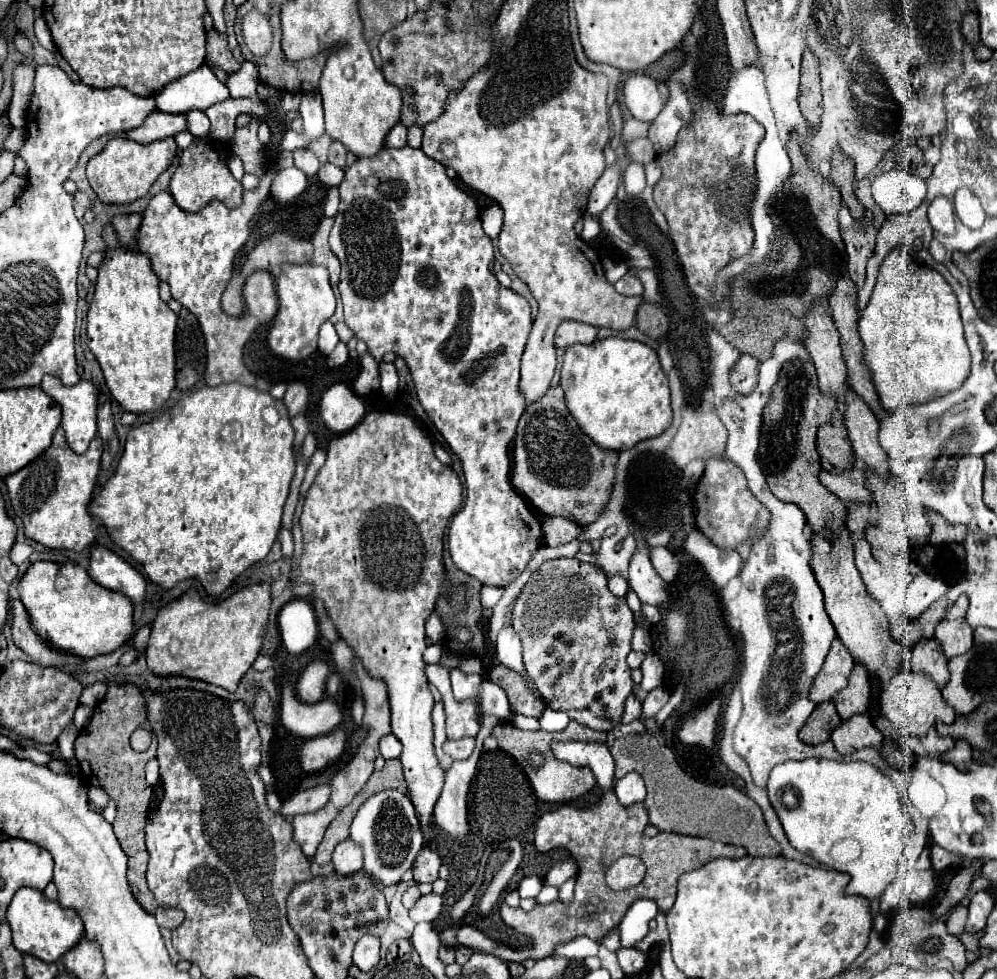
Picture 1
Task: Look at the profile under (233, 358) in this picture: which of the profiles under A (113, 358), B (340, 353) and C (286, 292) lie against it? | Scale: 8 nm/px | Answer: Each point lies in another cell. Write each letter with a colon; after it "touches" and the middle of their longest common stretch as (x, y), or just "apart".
A: touches (150, 264)
B: apart
C: touches (275, 313)

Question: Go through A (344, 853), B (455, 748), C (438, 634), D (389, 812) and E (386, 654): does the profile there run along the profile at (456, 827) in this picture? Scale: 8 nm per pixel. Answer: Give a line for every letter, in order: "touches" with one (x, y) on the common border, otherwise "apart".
A: apart
B: touches (470, 754)
C: apart
D: apart
E: touches (436, 802)

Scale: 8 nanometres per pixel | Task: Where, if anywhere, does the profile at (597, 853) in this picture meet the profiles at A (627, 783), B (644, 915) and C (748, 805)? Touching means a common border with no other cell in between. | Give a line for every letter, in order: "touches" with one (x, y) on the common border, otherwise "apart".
A: touches (621, 803)
B: touches (635, 901)
C: touches (709, 838)

